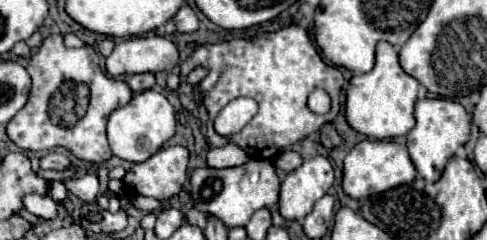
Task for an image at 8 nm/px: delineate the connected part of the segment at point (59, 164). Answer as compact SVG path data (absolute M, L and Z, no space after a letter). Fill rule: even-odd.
M52 152L52 158L42 158L40 162L42 170L62 170L68 166L70 166L68 154L60 154L60 152Z

